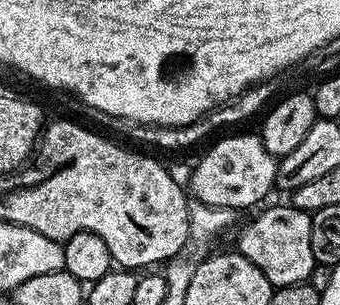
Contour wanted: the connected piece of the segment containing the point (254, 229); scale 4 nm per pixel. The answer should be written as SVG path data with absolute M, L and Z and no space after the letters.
M289 205L259 210L254 220L238 235L237 254L248 257L264 277L275 287L287 287L293 283L304 283L316 266L312 257L311 212L301 211Z

